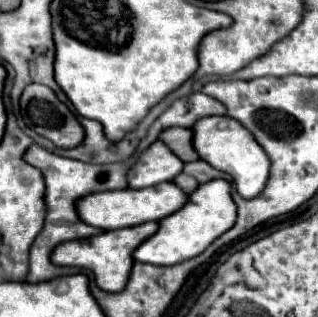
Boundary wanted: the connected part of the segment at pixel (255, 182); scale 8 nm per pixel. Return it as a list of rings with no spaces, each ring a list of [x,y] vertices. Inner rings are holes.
[[[230,116],[200,118],[194,124],[192,134],[194,134],[194,150],[198,150],[200,160],[208,162],[220,172],[226,172],[232,178],[234,188],[242,198],[256,198],[264,190],[270,172],[268,156],[240,122],[234,122],[234,118]]]

